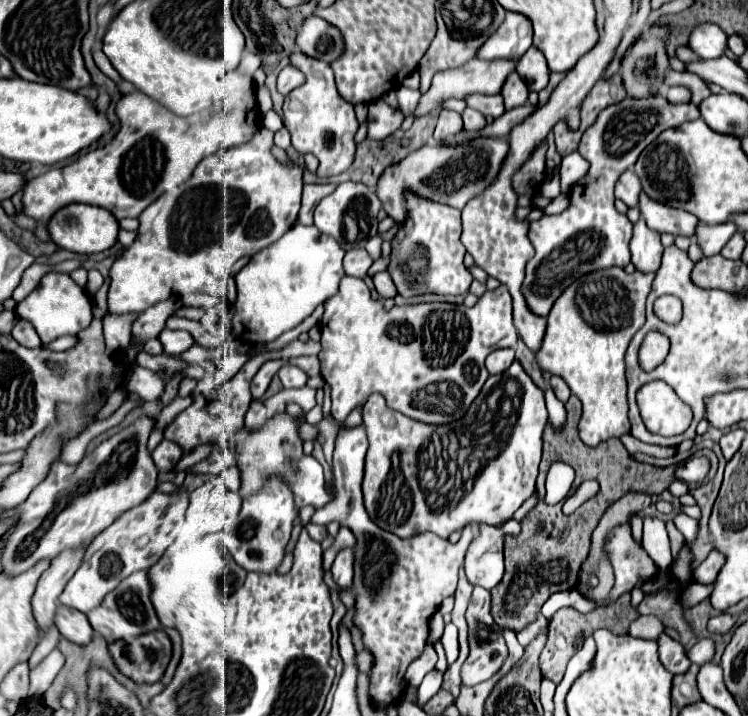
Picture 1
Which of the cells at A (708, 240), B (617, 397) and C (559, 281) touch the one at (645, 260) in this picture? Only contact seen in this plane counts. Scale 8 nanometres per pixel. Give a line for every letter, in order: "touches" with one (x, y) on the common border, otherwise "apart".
A: apart
B: touches (645, 272)
C: touches (629, 243)

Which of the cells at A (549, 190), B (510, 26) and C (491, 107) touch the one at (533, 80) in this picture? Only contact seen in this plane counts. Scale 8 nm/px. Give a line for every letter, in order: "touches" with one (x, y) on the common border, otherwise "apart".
A: apart
B: touches (523, 53)
C: apart

